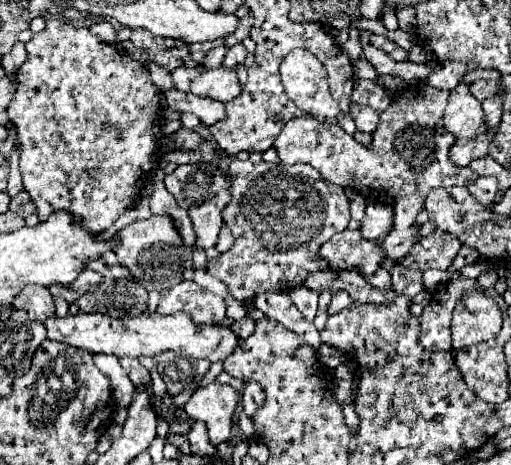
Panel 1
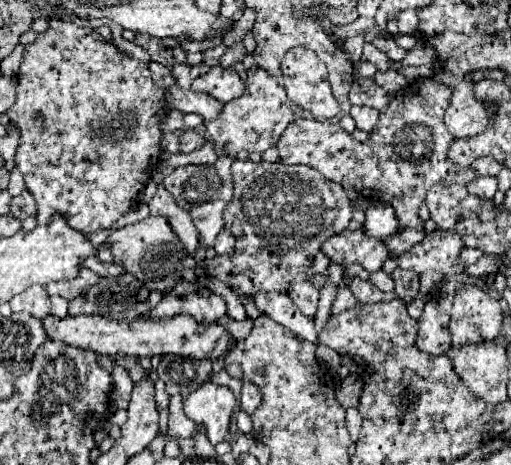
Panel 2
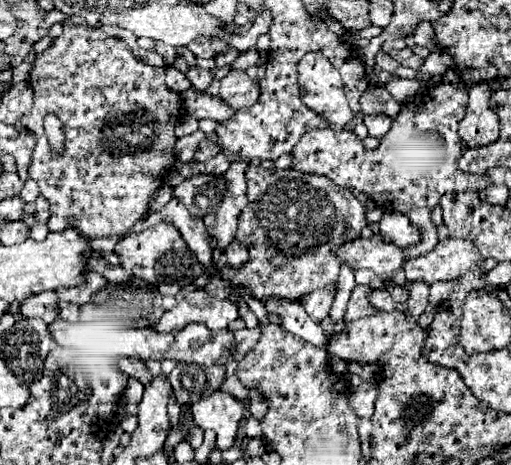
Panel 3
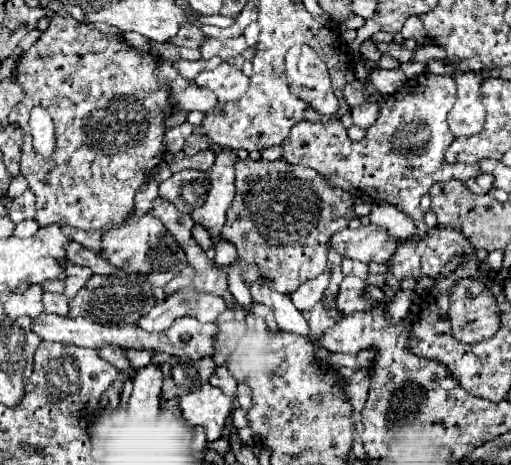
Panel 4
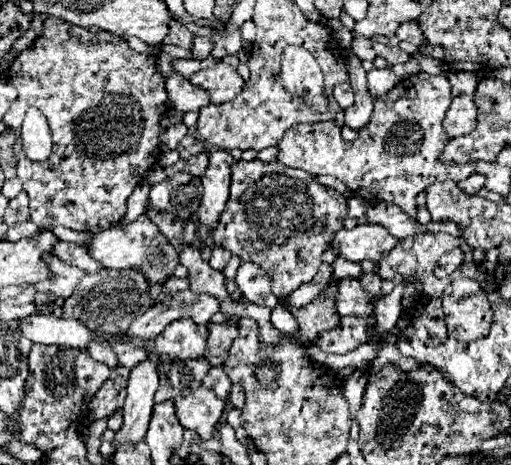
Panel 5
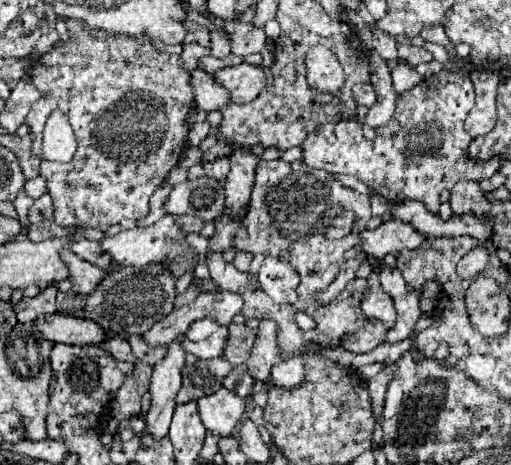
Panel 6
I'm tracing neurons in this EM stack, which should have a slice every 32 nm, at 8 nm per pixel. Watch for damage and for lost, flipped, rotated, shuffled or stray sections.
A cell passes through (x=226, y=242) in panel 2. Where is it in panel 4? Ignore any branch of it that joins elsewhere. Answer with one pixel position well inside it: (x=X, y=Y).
(x=226, y=255)

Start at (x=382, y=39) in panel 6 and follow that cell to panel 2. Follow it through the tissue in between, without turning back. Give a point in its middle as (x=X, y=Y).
(x=371, y=54)

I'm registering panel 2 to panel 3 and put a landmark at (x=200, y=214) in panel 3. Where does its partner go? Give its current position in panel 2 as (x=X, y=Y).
(x=188, y=207)

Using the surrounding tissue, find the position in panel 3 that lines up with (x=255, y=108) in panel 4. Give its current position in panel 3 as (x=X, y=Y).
(x=268, y=115)

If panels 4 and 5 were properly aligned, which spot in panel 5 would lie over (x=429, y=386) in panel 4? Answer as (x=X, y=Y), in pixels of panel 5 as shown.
(x=423, y=387)

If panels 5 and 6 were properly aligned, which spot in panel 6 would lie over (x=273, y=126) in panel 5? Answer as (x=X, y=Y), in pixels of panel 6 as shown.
(x=295, y=126)

